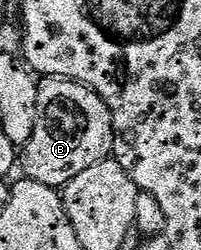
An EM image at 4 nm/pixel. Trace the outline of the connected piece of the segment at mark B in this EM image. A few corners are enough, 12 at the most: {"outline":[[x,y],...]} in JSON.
{"outline":[[38,79],[24,179],[64,189],[113,156],[111,110],[74,80]]}

